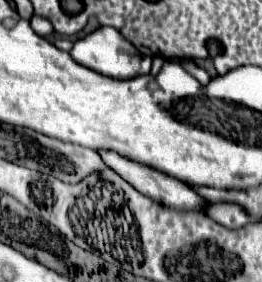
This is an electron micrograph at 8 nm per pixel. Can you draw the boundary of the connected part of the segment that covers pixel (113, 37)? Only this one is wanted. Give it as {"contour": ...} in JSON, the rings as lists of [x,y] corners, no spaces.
{"contour":[[[104,26],[96,32],[88,34],[86,38],[78,40],[74,44],[74,48],[70,50],[70,56],[78,64],[84,64],[86,68],[92,68],[94,72],[100,72],[102,76],[112,76],[114,80],[130,80],[130,78],[136,78],[136,76],[144,76],[152,68],[152,58],[142,56],[118,30],[114,30],[110,26]]]}

